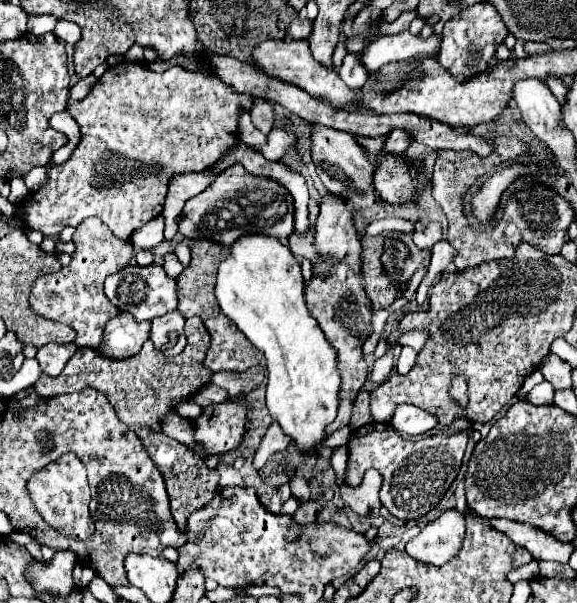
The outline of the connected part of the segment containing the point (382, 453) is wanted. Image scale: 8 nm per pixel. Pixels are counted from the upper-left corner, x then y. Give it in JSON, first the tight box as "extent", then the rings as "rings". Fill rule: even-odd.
{"extent":[346,422,468,520],"rings":[[[370,422],[360,426],[352,432],[348,450],[352,452],[352,460],[348,458],[346,468],[346,484],[358,486],[362,482],[362,476],[368,468],[376,468],[382,474],[382,490],[380,490],[380,502],[384,508],[388,508],[390,514],[402,520],[422,518],[426,512],[430,512],[446,494],[450,484],[454,482],[460,462],[466,450],[468,432],[456,432],[450,436],[434,434],[422,440],[404,440],[400,434],[390,426],[382,422]],[[400,496],[400,506],[398,506]]]}

